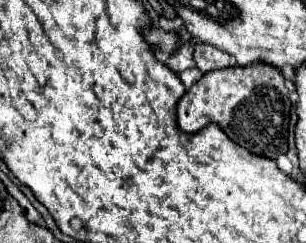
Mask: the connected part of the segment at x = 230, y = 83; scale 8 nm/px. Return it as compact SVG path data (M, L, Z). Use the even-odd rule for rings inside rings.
M252 63L246 67L226 67L204 73L178 103L178 125L186 133L196 133L208 123L218 123L230 139L246 147L250 153L276 159L288 151L290 97L286 79L278 67L270 63Z

